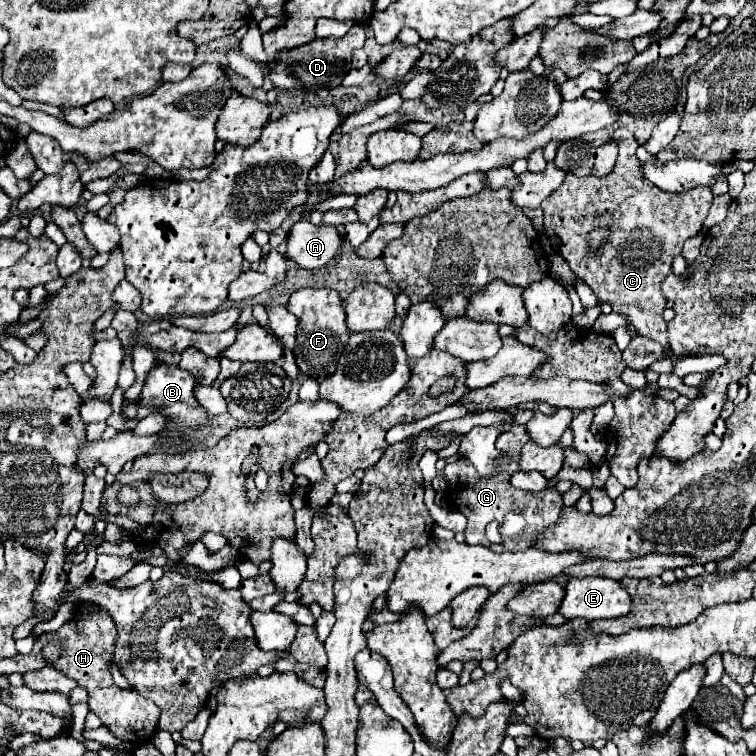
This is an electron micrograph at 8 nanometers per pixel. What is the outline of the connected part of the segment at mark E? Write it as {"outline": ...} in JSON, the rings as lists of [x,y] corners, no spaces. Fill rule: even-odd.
{"outline":[[[571,578],[565,586],[559,612],[573,620],[621,618],[631,612],[631,598],[617,580],[611,578]]]}

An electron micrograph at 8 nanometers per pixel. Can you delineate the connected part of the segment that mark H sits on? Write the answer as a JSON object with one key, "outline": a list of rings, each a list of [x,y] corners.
{"outline":[[[97,604],[79,606],[73,618],[67,624],[63,624],[61,630],[49,634],[49,642],[53,640],[57,640],[59,648],[63,650],[61,656],[53,662],[53,666],[57,670],[63,670],[69,678],[73,678],[79,686],[83,686],[89,692],[89,708],[101,718],[101,722],[111,730],[111,734],[119,740],[131,742],[133,746],[143,746],[151,742],[153,734],[157,732],[161,710],[135,690],[119,688],[113,682],[107,664],[113,660],[115,624],[111,622],[107,610],[103,610]]]}

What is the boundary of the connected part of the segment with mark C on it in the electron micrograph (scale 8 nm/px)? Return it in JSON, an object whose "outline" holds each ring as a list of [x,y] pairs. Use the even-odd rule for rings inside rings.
{"outline":[[[617,128],[611,140],[619,144],[615,170],[607,178],[577,178],[567,174],[555,194],[541,204],[544,232],[547,236],[557,236],[553,246],[599,300],[607,300],[613,312],[627,316],[639,336],[647,336],[659,342],[663,350],[669,350],[667,324],[661,316],[667,302],[661,292],[661,282],[671,274],[673,258],[681,254],[683,242],[701,230],[713,194],[707,186],[677,194],[651,186],[639,170],[635,156],[639,144],[633,134],[627,128]],[[595,228],[609,228],[611,236],[603,248],[591,252],[589,232]]]}

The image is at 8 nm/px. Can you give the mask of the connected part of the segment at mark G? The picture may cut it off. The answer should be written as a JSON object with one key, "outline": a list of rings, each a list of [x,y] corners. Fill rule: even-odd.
{"outline":[[[513,426],[509,432],[501,434],[497,438],[497,450],[501,450],[501,454],[509,454],[509,464],[505,470],[495,470],[491,476],[477,474],[473,464],[467,462],[467,458],[457,458],[445,466],[445,478],[449,482],[445,494],[449,494],[451,506],[455,510],[459,510],[461,514],[465,514],[465,518],[467,518],[467,528],[465,528],[467,544],[481,544],[481,546],[487,546],[499,553],[525,550],[525,548],[533,546],[535,534],[539,534],[539,530],[547,528],[551,522],[555,522],[555,518],[559,518],[563,500],[555,488],[543,490],[543,492],[525,492],[525,490],[517,490],[509,484],[509,476],[511,476],[511,472],[517,470],[517,460],[519,460],[523,444],[527,440],[529,438],[527,438],[527,432],[523,430],[523,426]],[[461,472],[467,472],[463,480],[459,480]],[[491,520],[499,522],[499,526],[501,526],[499,532],[503,536],[503,544],[491,544],[487,540],[485,526]]]}

